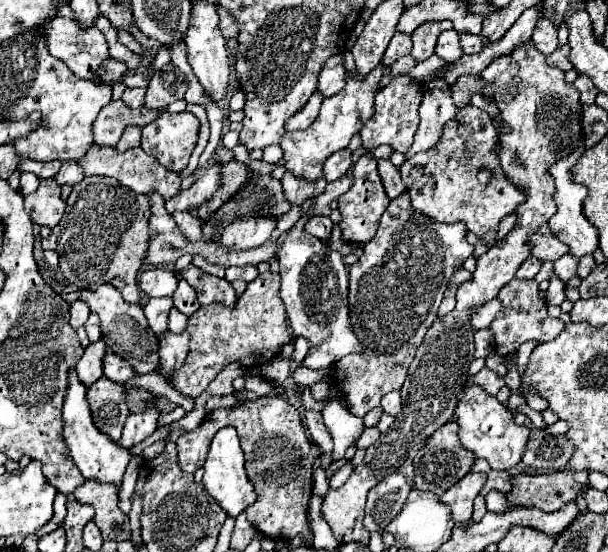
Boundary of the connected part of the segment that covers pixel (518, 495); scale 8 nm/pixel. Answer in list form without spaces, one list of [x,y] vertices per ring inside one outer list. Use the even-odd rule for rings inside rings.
[[[563,470],[555,474],[529,476],[519,474],[513,480],[513,490],[507,494],[507,510],[513,506],[541,508],[555,512],[569,502],[575,502],[579,492],[589,490],[589,472]]]

